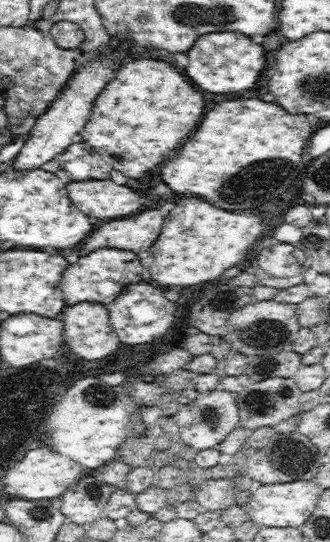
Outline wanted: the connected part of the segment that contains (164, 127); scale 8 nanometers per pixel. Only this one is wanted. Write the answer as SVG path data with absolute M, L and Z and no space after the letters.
M137 60L121 66L121 70L115 74L115 80L111 80L105 86L105 92L97 96L93 102L91 116L81 130L83 140L93 146L115 170L123 172L129 178L139 178L143 172L151 170L153 166L167 160L169 154L177 154L177 148L183 138L187 138L203 118L203 98L201 94L189 86L189 82L177 72L177 68L169 62L159 60Z

